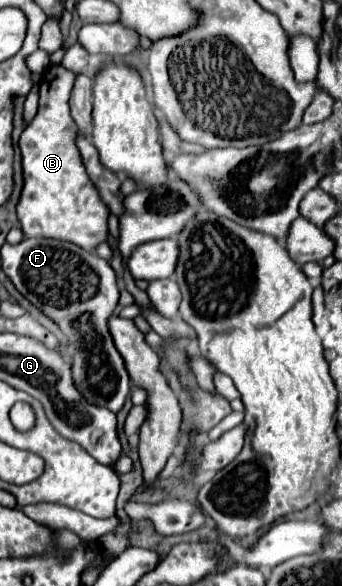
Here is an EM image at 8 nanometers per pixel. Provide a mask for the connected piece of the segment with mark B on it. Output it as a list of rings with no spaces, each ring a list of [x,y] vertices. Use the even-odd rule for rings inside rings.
[[[50,66],[42,78],[40,78],[40,106],[38,114],[34,116],[34,122],[30,122],[22,136],[20,136],[20,152],[22,152],[22,176],[24,176],[24,188],[20,194],[20,200],[16,204],[16,216],[20,222],[20,228],[26,238],[42,236],[42,238],[56,238],[56,240],[68,240],[78,244],[84,250],[92,250],[98,244],[106,242],[108,236],[108,208],[104,208],[104,202],[100,196],[96,196],[96,188],[88,184],[88,176],[84,172],[84,164],[80,160],[80,154],[76,152],[76,122],[70,116],[70,90],[74,86],[76,74],[66,70],[64,66]]]

